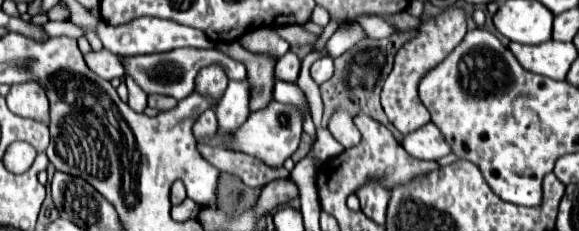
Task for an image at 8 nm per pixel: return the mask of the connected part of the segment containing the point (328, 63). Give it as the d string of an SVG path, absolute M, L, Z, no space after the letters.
M328 56L316 60L312 64L312 68L310 68L310 74L312 74L312 78L314 78L316 84L322 84L322 82L330 80L332 78L332 72L334 72L334 66L332 66L332 60Z

